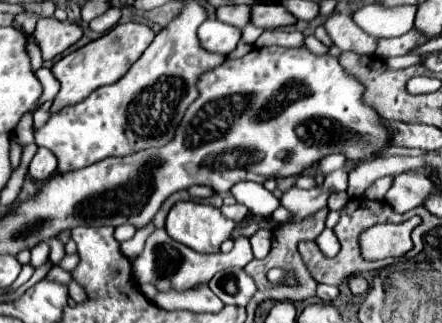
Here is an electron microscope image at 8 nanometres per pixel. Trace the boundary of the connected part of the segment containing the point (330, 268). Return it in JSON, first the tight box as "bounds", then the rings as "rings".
{"bounds":[299,198,397,286],"rings":[[[351,198],[343,208],[345,208],[345,210],[341,212],[341,218],[339,218],[339,222],[337,222],[337,226],[335,226],[335,234],[337,234],[337,238],[339,238],[339,242],[341,242],[341,252],[339,252],[335,258],[325,257],[322,252],[318,250],[315,241],[299,242],[299,252],[301,252],[301,256],[303,256],[303,260],[305,260],[307,268],[309,268],[309,272],[311,272],[313,278],[315,278],[317,282],[321,282],[321,284],[339,286],[339,284],[343,284],[343,282],[345,282],[349,276],[353,276],[353,274],[371,272],[371,270],[381,270],[381,268],[385,268],[385,266],[397,262],[397,258],[393,258],[393,260],[365,260],[365,258],[361,256],[361,252],[359,252],[359,236],[361,236],[361,232],[357,232],[357,198]]]}

